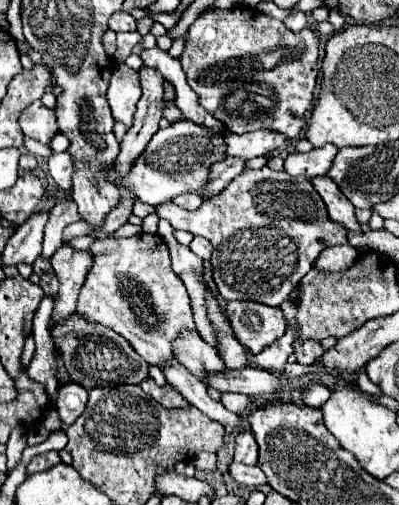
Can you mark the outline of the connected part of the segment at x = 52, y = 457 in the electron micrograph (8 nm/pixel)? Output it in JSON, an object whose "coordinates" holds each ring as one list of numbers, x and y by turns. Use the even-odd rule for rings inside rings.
{"coordinates":[[49,451,49,453,41,453,41,455,35,455,31,459,31,463,27,465,27,475,31,473,39,473,39,471,45,471,45,469,51,469,53,465,61,463,61,457,59,457,59,451]]}

